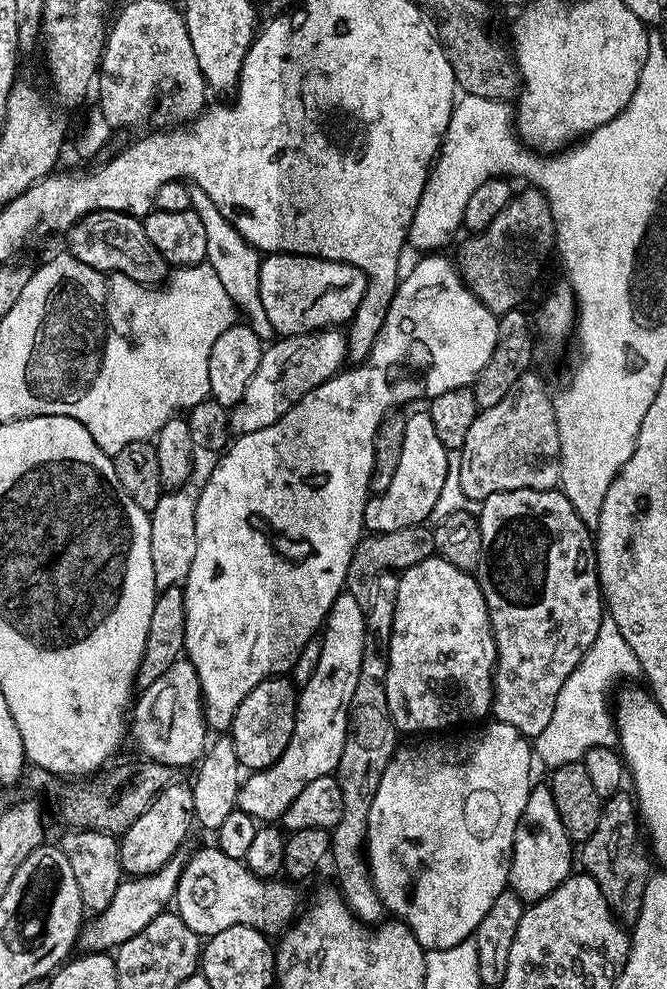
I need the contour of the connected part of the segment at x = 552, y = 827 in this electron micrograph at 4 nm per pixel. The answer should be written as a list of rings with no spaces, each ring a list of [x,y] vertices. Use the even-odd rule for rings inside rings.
[[[537,783],[526,798],[526,810],[522,810],[520,825],[516,827],[508,888],[525,902],[541,900],[569,876],[573,871],[572,864],[574,868],[574,844],[568,839],[562,818],[558,818],[552,789],[547,783]]]

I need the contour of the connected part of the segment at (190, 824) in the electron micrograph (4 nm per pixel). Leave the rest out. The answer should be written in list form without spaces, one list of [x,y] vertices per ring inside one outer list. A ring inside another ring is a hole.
[[[173,782],[152,799],[146,814],[142,814],[142,818],[138,818],[138,822],[134,822],[134,826],[127,828],[119,837],[121,869],[129,877],[145,876],[162,870],[173,854],[185,847],[184,839],[191,828],[194,828],[192,789],[187,783]]]

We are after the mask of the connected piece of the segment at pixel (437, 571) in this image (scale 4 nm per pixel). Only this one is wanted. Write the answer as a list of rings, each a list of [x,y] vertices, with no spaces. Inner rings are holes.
[[[434,555],[418,562],[418,566],[410,566],[399,573],[398,602],[394,606],[394,630],[390,638],[390,666],[386,670],[386,702],[390,706],[390,718],[394,722],[397,733],[420,732],[416,734],[440,734],[452,730],[455,724],[468,724],[471,720],[483,721],[492,711],[492,675],[496,673],[496,643],[490,626],[490,614],[486,606],[486,598],[480,589],[480,581],[471,572],[458,570],[458,566],[450,566],[441,556]]]

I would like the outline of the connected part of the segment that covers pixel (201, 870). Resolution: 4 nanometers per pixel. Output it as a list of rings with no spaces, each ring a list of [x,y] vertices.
[[[209,846],[185,859],[176,887],[174,911],[201,938],[218,934],[235,924],[245,924],[265,934],[280,934],[296,919],[301,907],[300,896],[291,887],[295,888],[280,878],[256,876],[242,860],[226,858],[220,848]]]

